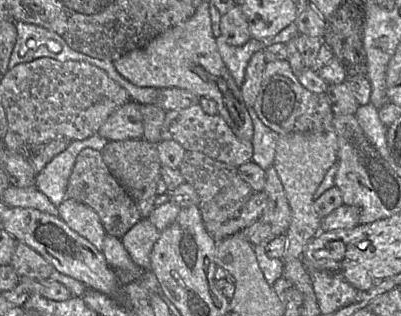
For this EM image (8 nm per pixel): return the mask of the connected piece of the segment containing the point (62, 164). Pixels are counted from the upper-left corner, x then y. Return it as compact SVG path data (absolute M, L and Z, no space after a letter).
M98 133L84 140L69 141L68 146L54 156L35 176L37 189L58 206L66 197L67 182L79 152L86 147L101 151L106 142L107 139Z

